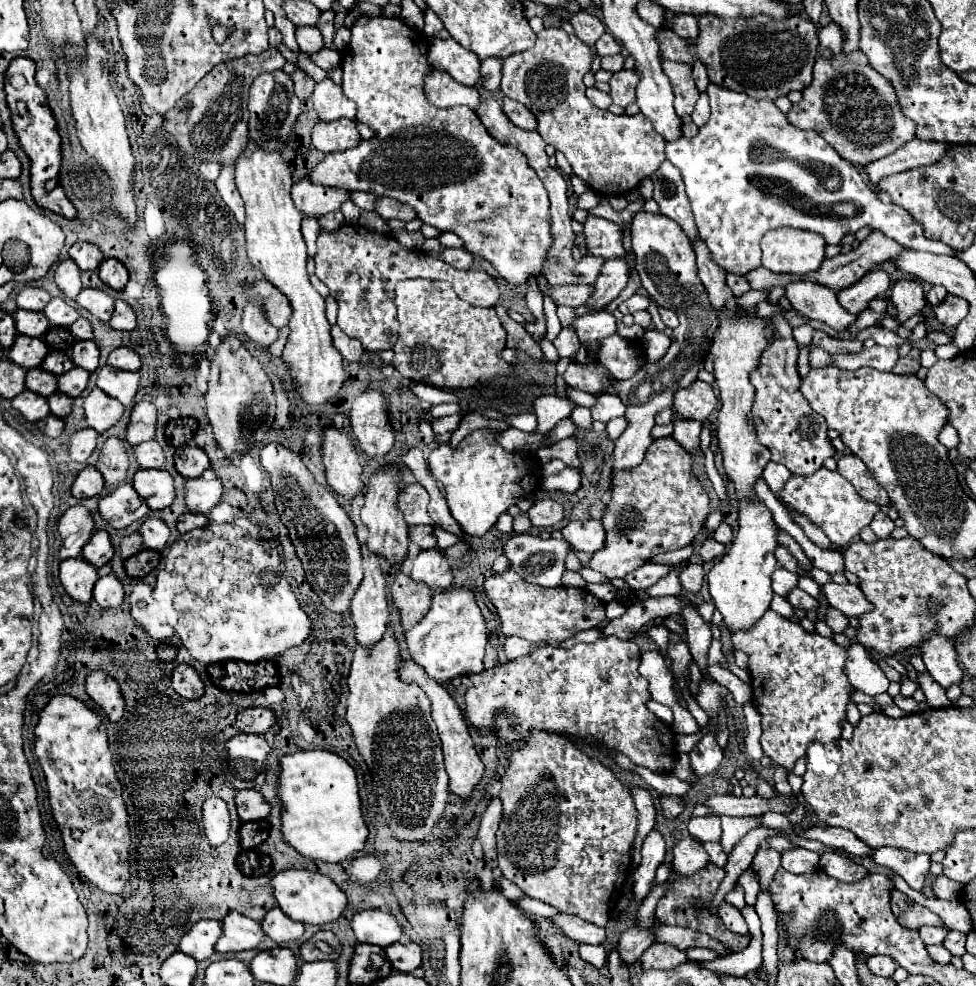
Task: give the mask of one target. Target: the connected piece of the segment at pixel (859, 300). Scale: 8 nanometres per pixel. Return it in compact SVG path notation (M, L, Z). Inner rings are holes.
M874 269L874 271L866 273L858 283L844 289L840 303L848 313L860 315L862 311L868 309L868 303L874 297L880 297L888 287L890 287L888 273L884 273L882 269Z

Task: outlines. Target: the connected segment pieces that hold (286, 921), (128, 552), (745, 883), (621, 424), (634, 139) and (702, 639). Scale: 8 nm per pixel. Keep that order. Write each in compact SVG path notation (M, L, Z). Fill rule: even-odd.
M274 907L266 913L264 921L262 921L262 929L266 931L266 935L270 939L274 939L278 945L286 943L286 941L296 941L302 937L304 933L304 925L292 921L290 917L286 917L282 913L282 909Z
M130 533L130 535L124 537L124 541L122 541L120 547L122 547L122 557L128 559L128 557L132 557L134 553L138 553L138 551L144 549L142 537L138 537L138 533Z
M748 869L739 877L738 883L744 889L746 904L754 906L759 893L759 881L756 874L752 869Z
M616 417L616 419L612 419L612 421L606 425L608 437L610 437L612 441L618 441L618 437L622 435L624 429L626 429L626 419L624 419L624 417Z
M542 29L538 33L536 45L526 49L526 53L514 53L514 57L504 59L502 67L502 91L504 95L524 103L538 119L538 133L544 137L548 145L554 145L562 151L572 165L574 173L584 179L592 191L598 195L626 195L638 187L644 177L650 177L666 159L664 155L664 137L656 133L652 121L638 115L614 115L610 111L602 111L590 103L586 97L586 87L582 77L590 71L594 55L588 45L584 45L576 35L570 35L562 29Z
M686 607L682 611L682 617L686 621L686 643L690 647L690 653L694 657L694 661L700 667L700 673L706 681L714 681L714 677L708 673L708 649L712 643L712 631L710 631L710 623L706 623L696 609Z

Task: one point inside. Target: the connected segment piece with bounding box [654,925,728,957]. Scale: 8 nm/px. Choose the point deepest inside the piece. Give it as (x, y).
(682, 938)

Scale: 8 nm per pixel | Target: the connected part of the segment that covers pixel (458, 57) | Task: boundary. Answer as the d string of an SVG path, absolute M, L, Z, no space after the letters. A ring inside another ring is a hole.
M431 37L428 40L428 59L436 71L450 73L462 85L474 87L480 81L480 59L454 39Z

